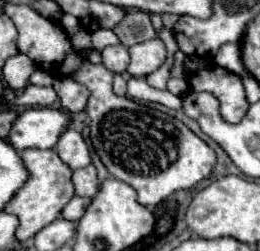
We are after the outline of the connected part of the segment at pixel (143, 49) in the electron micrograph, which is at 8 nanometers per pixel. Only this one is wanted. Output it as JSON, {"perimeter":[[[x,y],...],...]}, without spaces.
{"perimeter":[[[159,38],[131,46],[129,54],[131,54],[131,62],[127,72],[137,78],[145,78],[147,74],[155,72],[165,62],[165,56],[167,56],[165,44]]]}

